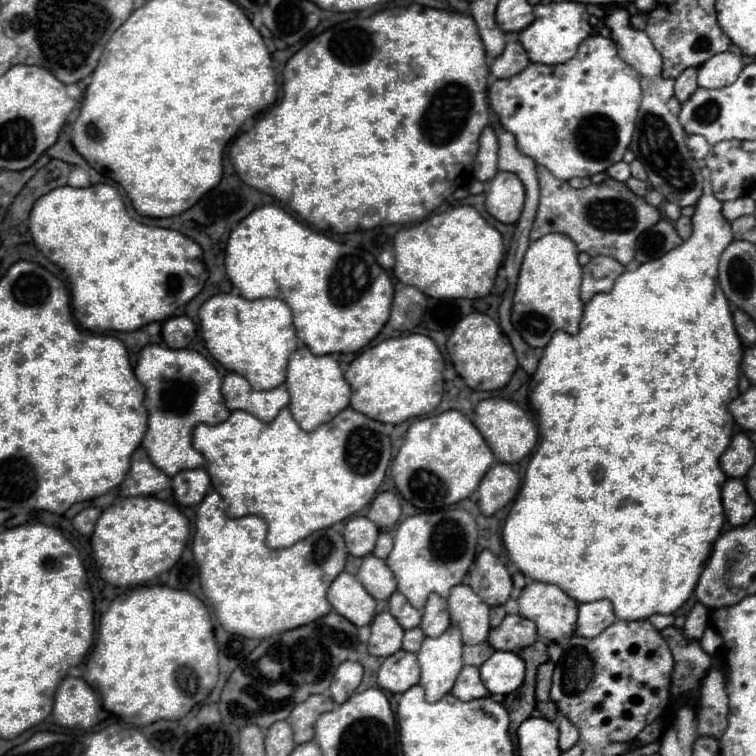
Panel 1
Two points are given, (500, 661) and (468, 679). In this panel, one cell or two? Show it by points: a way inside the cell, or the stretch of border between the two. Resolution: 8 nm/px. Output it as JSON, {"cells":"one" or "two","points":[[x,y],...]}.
{"cells":"two","points":[[479,668],[480,677],[482,678],[483,684],[486,686],[486,689],[488,689],[490,693]]}

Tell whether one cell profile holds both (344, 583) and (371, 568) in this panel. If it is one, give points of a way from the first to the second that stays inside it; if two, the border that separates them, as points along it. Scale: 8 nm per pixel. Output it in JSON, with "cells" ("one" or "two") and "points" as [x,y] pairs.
{"cells":"two","points":[[355,573],[363,588],[375,600],[379,601]]}

